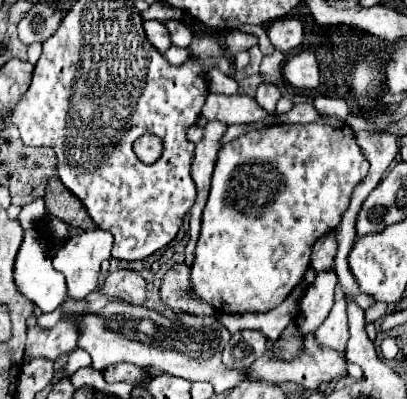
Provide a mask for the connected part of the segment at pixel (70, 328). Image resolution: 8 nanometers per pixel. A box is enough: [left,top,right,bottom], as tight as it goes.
[26,320,78,360]

